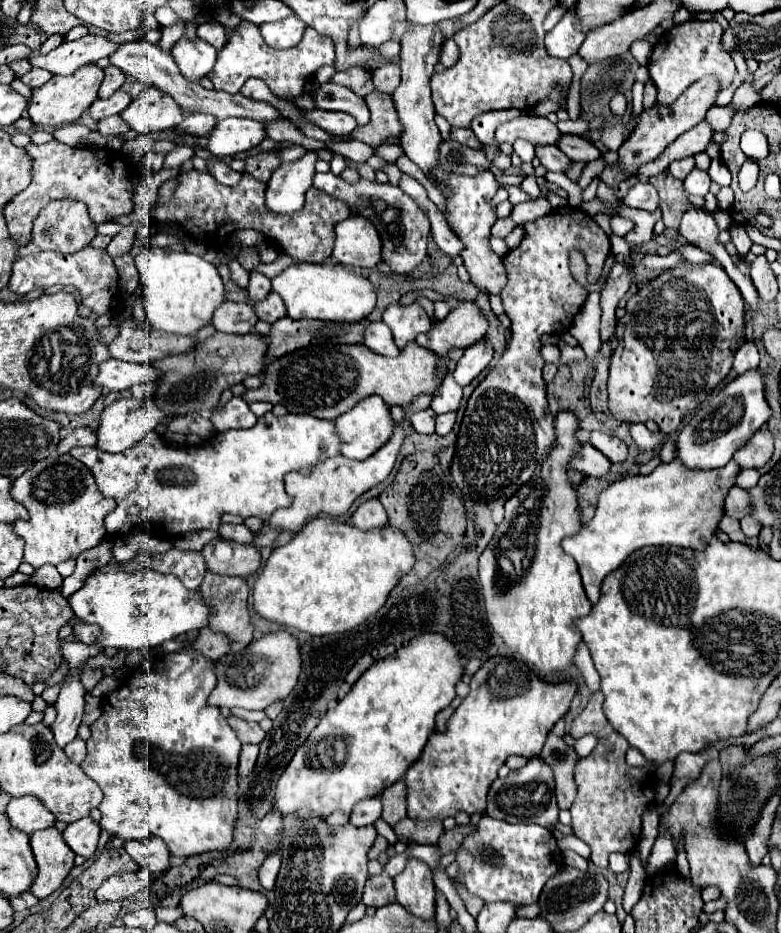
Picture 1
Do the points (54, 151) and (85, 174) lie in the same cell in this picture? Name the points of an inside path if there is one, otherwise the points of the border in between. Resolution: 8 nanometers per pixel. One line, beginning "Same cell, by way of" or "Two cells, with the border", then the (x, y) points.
Same cell, by way of (78, 184), (86, 180)

